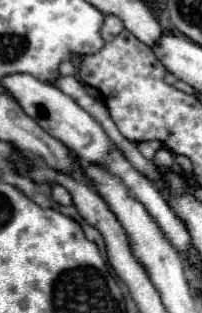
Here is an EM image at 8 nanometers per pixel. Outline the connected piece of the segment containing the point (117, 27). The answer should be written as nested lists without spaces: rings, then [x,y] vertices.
[[[106,16],[104,26],[102,26],[102,38],[108,42],[108,40],[116,38],[122,30],[124,30],[124,24],[118,16]]]

